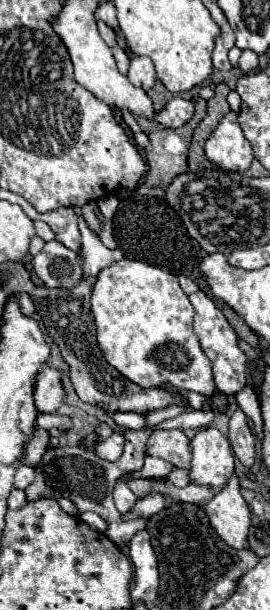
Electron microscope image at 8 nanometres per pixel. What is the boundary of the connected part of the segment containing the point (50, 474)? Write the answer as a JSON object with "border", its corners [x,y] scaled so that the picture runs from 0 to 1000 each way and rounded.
{"border":[[[552,702],[537,705],[456,705],[448,708],[463,716],[456,748],[433,757],[396,757],[381,751],[367,751],[359,744],[315,738],[307,731],[248,731],[248,738],[233,734],[181,734],[152,757],[137,761],[137,784],[130,790],[93,803],[100,820],[130,823],[144,816],[256,816],[263,823],[285,826],[285,833],[300,839],[337,836],[374,843],[374,849],[396,856],[396,869],[389,879],[404,885],[419,885],[426,892],[456,892],[478,889],[485,879],[507,869],[530,869],[544,862],[544,849],[493,849],[493,852],[456,852],[441,836],[419,826],[419,800],[433,793],[433,784],[448,784],[456,774],[485,774],[485,770],[522,770],[530,767],[530,754],[537,754],[537,728],[552,718]]]}

